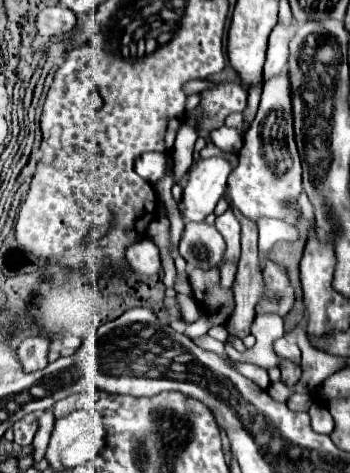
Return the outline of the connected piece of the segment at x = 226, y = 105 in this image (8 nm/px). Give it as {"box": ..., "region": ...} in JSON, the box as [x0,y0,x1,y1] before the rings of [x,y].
{"box":[200,83,246,129],"region":[[[218,83],[214,89],[202,93],[200,105],[206,107],[206,121],[218,129],[224,125],[224,119],[232,113],[242,113],[246,109],[246,91],[240,85]]]}

